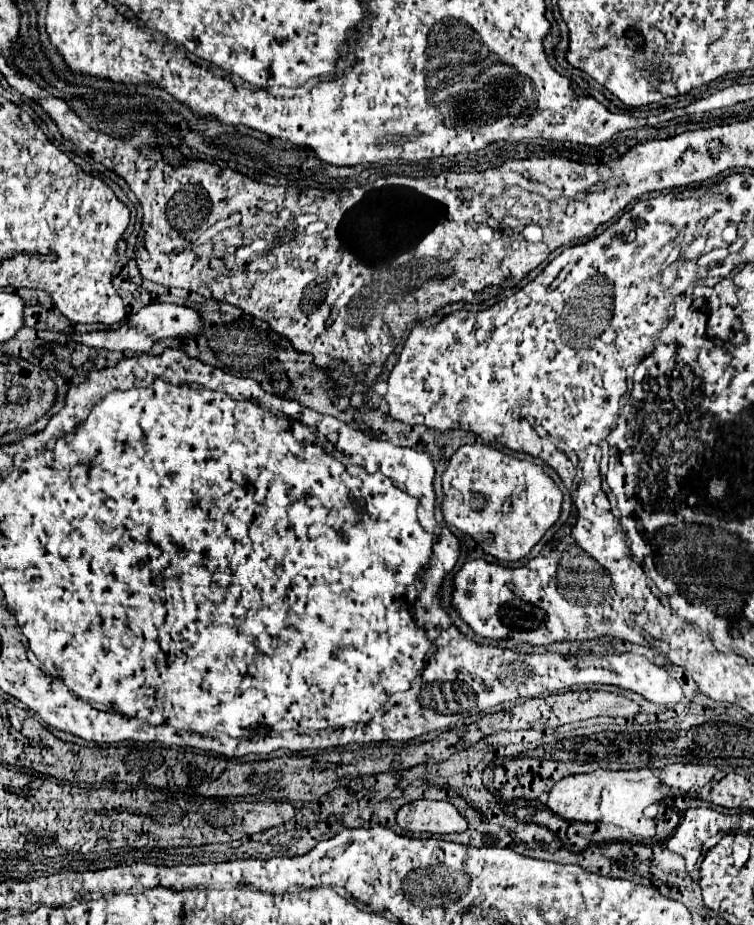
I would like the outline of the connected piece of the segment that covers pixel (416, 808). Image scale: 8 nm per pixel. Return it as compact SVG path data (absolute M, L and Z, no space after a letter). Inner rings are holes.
M413 801L397 811L397 823L411 833L451 835L469 829L467 819L447 801Z

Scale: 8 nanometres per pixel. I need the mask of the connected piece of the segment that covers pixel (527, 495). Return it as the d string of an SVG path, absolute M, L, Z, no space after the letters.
M463 445L443 473L445 523L471 535L485 553L501 561L529 555L561 515L563 493L541 465L515 459L491 445Z

